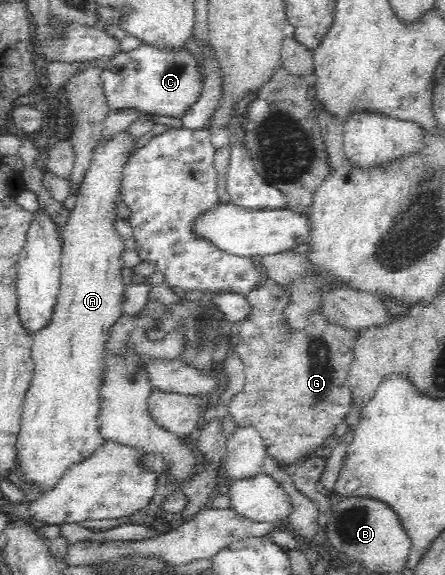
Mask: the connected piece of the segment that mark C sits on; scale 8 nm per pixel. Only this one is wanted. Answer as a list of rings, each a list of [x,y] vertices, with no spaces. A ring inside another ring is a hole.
[[[143,44],[136,50],[121,52],[106,62],[101,82],[110,111],[135,108],[141,114],[181,119],[201,94],[201,68],[186,48],[160,50]]]

